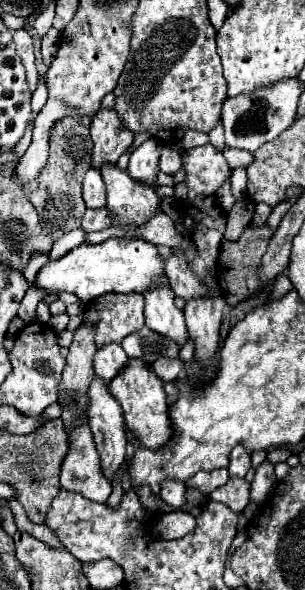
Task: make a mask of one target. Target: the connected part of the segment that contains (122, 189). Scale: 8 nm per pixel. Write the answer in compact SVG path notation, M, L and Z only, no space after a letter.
M104 163L100 173L106 183L108 209L116 217L116 225L144 225L158 211L160 199L154 189L132 179L124 169Z

